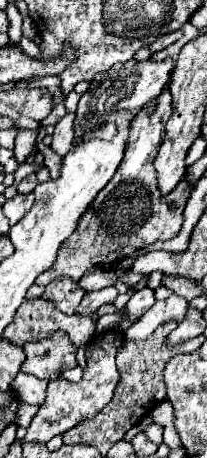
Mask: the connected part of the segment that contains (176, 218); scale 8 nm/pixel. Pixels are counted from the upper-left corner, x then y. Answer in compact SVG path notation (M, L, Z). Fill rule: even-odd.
M168 86L162 90L162 94L154 100L154 110L142 110L130 124L128 144L126 144L126 156L122 164L118 166L112 180L98 192L94 198L94 204L84 212L82 220L78 222L78 228L72 232L70 238L64 240L64 244L58 250L58 258L36 278L36 284L50 284L54 278L68 276L72 280L78 280L86 270L94 270L96 266L108 268L110 264L118 262L120 258L132 254L134 250L154 244L156 240L170 240L170 236L178 234L178 228L182 226L182 208L190 196L190 188L186 180L182 180L172 192L170 198L162 198L158 192L156 176L152 160L158 152L158 144L162 142L162 128L166 120L172 114L172 94Z

